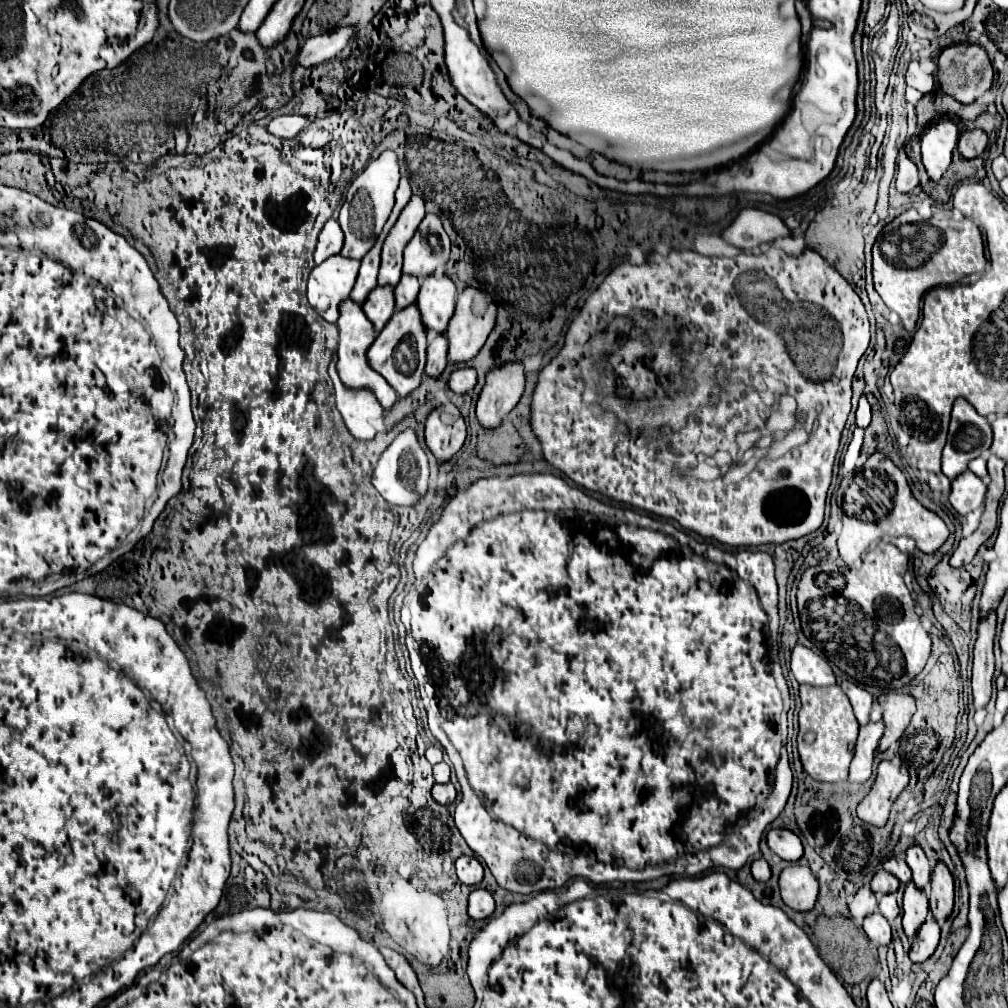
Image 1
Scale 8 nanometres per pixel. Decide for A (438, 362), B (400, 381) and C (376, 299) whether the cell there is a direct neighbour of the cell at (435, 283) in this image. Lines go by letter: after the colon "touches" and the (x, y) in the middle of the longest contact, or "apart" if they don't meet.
A: touches (438, 333)
B: touches (420, 318)
C: apart

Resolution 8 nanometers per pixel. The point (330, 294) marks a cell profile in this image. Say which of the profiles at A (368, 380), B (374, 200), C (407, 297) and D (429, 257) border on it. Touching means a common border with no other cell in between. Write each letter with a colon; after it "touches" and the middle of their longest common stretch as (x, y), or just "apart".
A: touches (338, 308)
B: touches (349, 258)
C: apart
D: apart

